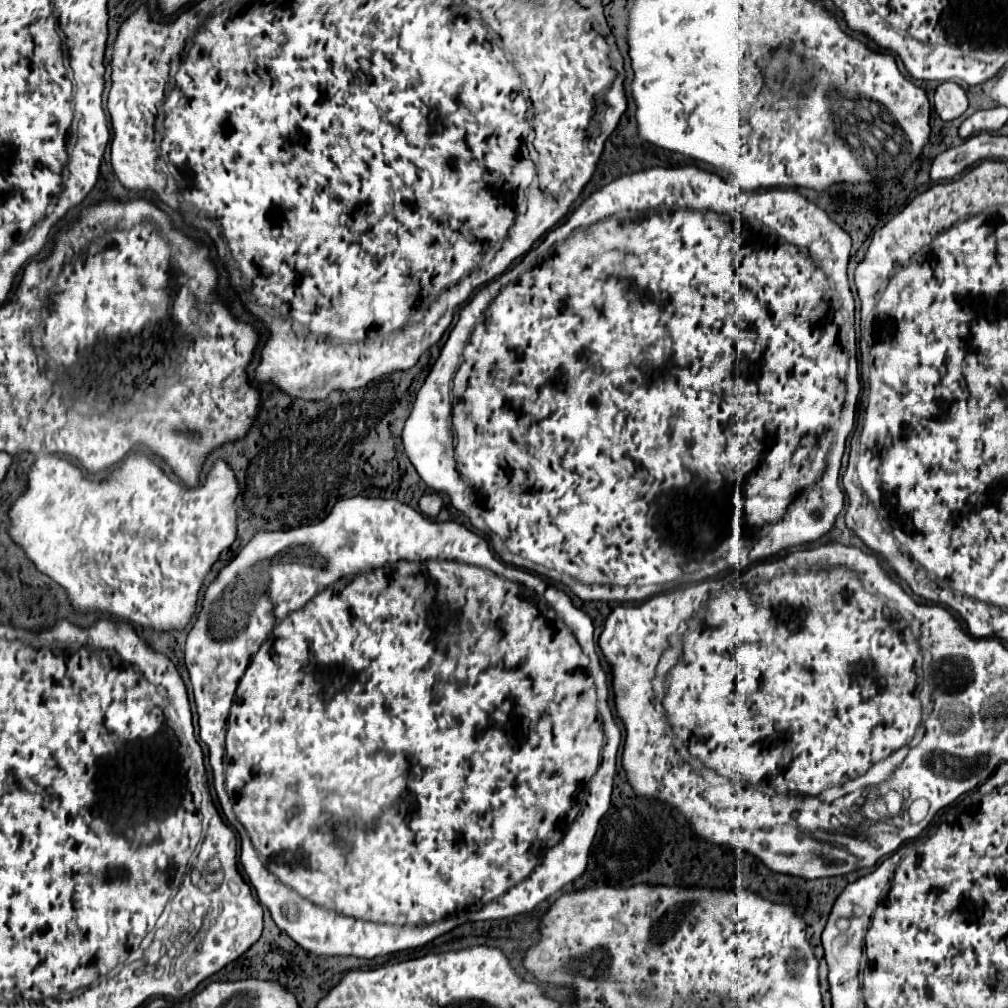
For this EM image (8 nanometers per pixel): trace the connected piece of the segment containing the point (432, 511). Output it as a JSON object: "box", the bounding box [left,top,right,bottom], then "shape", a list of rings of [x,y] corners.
{"box":[418,494,442,518],"shape":[[[424,494],[418,502],[418,508],[428,518],[434,518],[434,516],[438,516],[438,512],[442,508],[442,498],[438,494]]]}

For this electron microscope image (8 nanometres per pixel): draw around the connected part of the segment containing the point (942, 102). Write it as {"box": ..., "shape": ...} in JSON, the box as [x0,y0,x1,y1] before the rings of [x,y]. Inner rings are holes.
{"box":[934,82,968,122],"shape":[[[942,82],[936,88],[934,102],[936,102],[936,114],[946,122],[962,116],[968,108],[966,90],[956,82]]]}

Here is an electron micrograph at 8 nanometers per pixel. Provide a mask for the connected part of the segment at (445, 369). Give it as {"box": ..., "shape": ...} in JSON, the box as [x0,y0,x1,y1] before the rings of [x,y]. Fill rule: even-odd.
{"box":[404,166,862,602],"shape":[[[696,166],[648,168],[620,176],[584,200],[566,218],[566,222],[552,228],[538,242],[538,246],[520,260],[520,264],[478,290],[478,294],[472,296],[472,300],[460,310],[460,318],[442,346],[438,360],[422,384],[412,412],[404,424],[404,452],[412,466],[416,466],[416,472],[426,482],[426,486],[432,486],[434,492],[448,492],[452,506],[462,512],[472,526],[476,526],[486,536],[499,536],[500,545],[492,545],[492,548],[505,563],[535,572],[553,582],[562,582],[580,600],[640,602],[655,594],[682,587],[684,583],[714,578],[728,568],[744,570],[792,546],[816,542],[832,530],[836,516],[844,508],[844,494],[839,485],[841,460],[848,436],[855,429],[856,410],[862,392],[856,356],[858,340],[854,328],[855,301],[846,274],[850,250],[850,234],[832,222],[822,208],[808,202],[796,190],[744,192],[742,188],[724,182],[718,174],[700,170]],[[734,212],[740,212],[746,218],[756,218],[770,228],[764,226],[760,230],[756,224],[746,222],[740,214]],[[804,248],[808,248],[812,258],[808,252],[804,252]],[[500,368],[512,368],[512,380],[508,380]],[[451,390],[456,404],[451,402]],[[838,418],[838,440],[836,446],[832,446],[834,424]],[[468,490],[474,490],[484,522],[476,516],[476,510],[472,508],[472,494]],[[562,510],[564,522],[560,526],[564,526],[564,538],[558,542],[554,540],[552,526],[554,516]]]}

